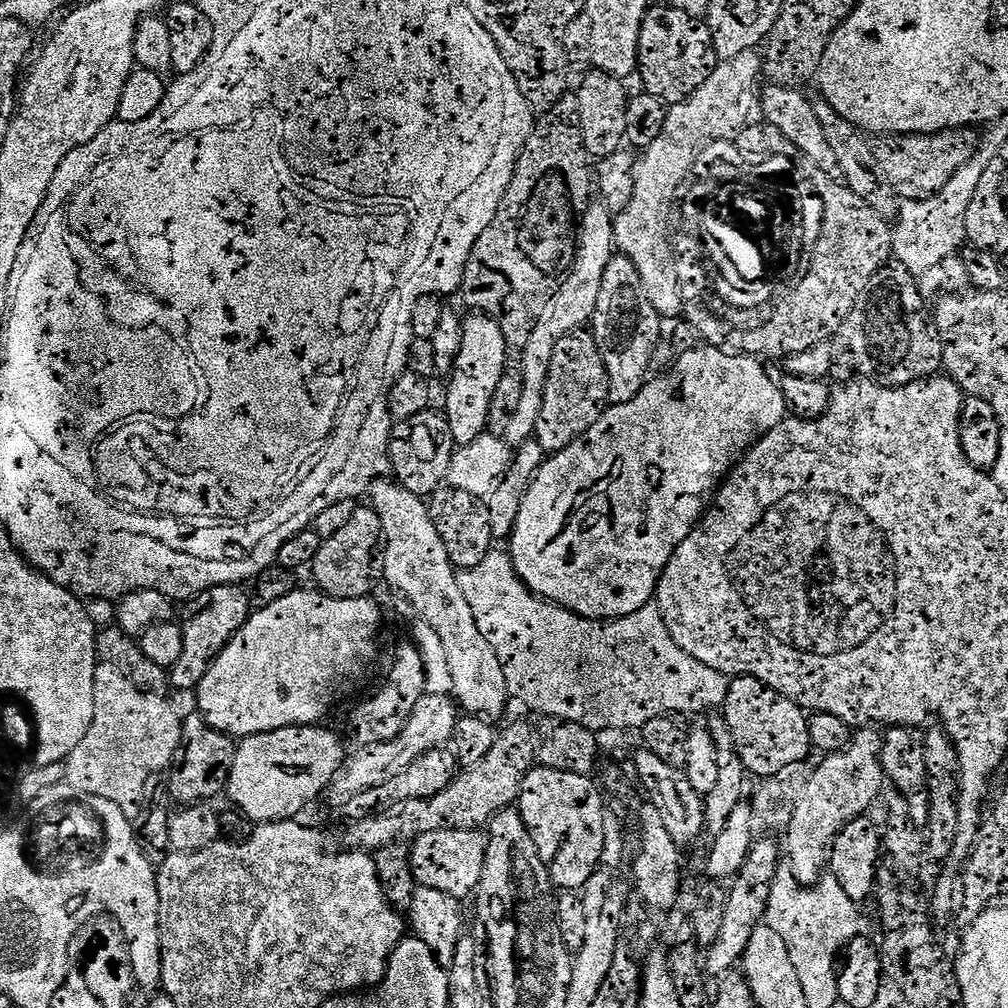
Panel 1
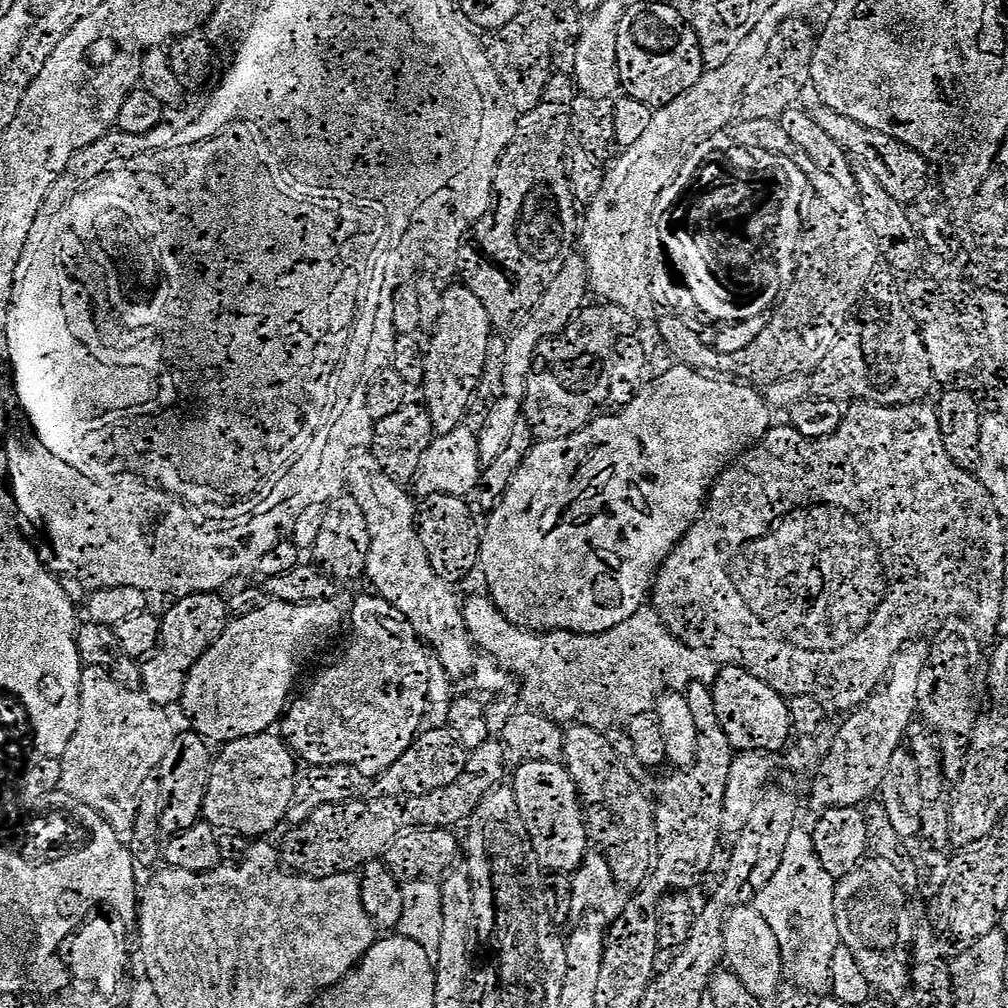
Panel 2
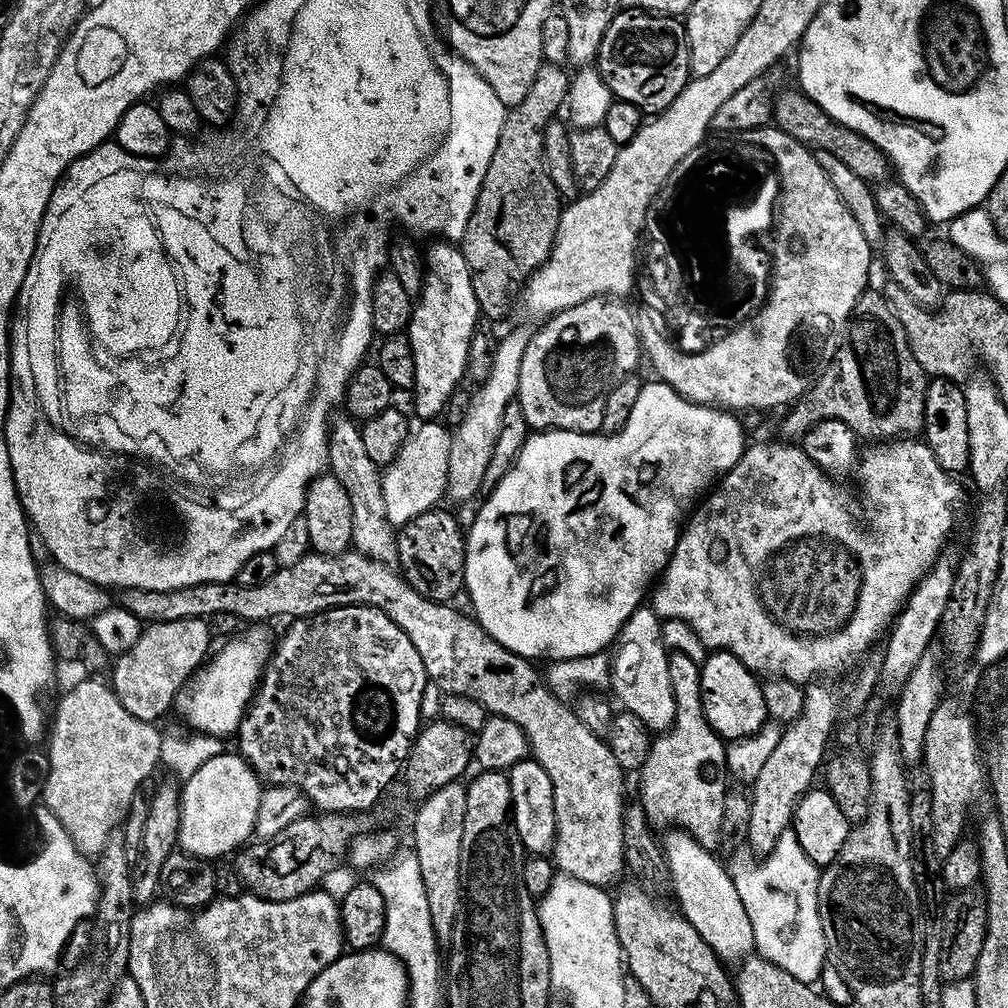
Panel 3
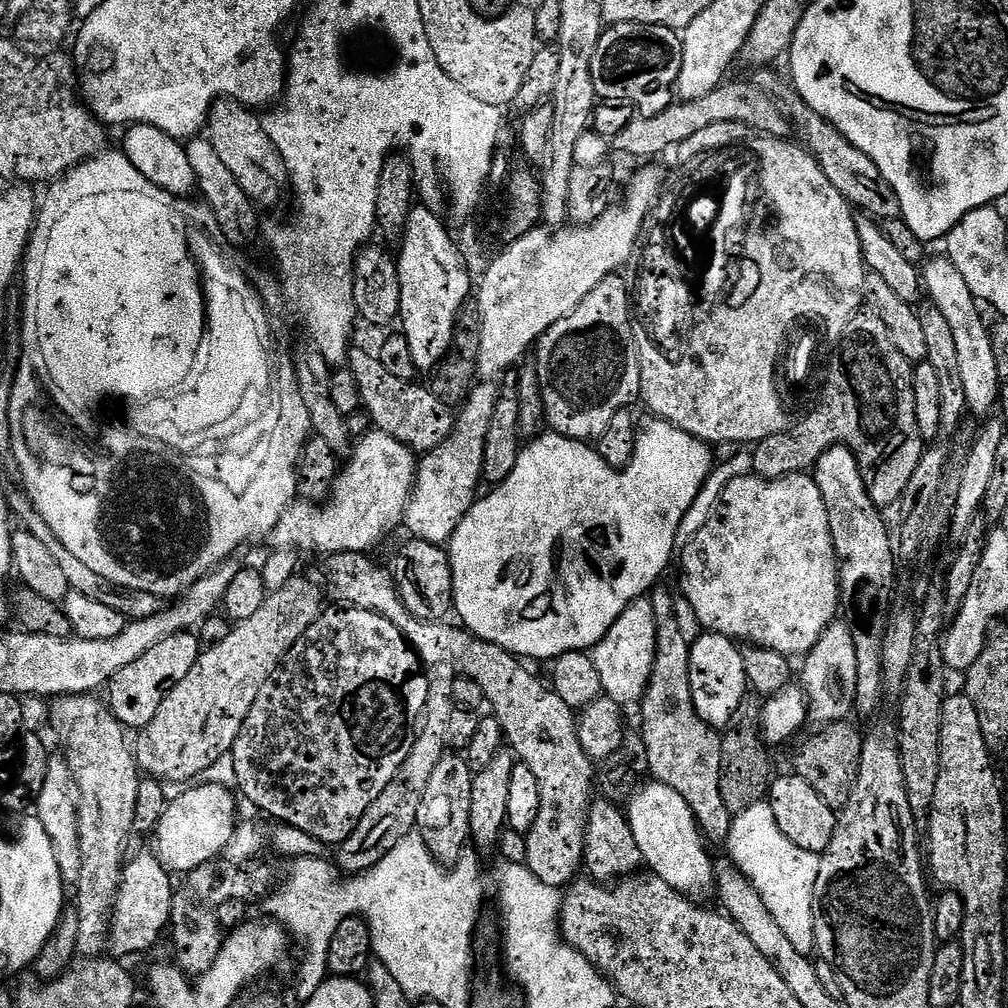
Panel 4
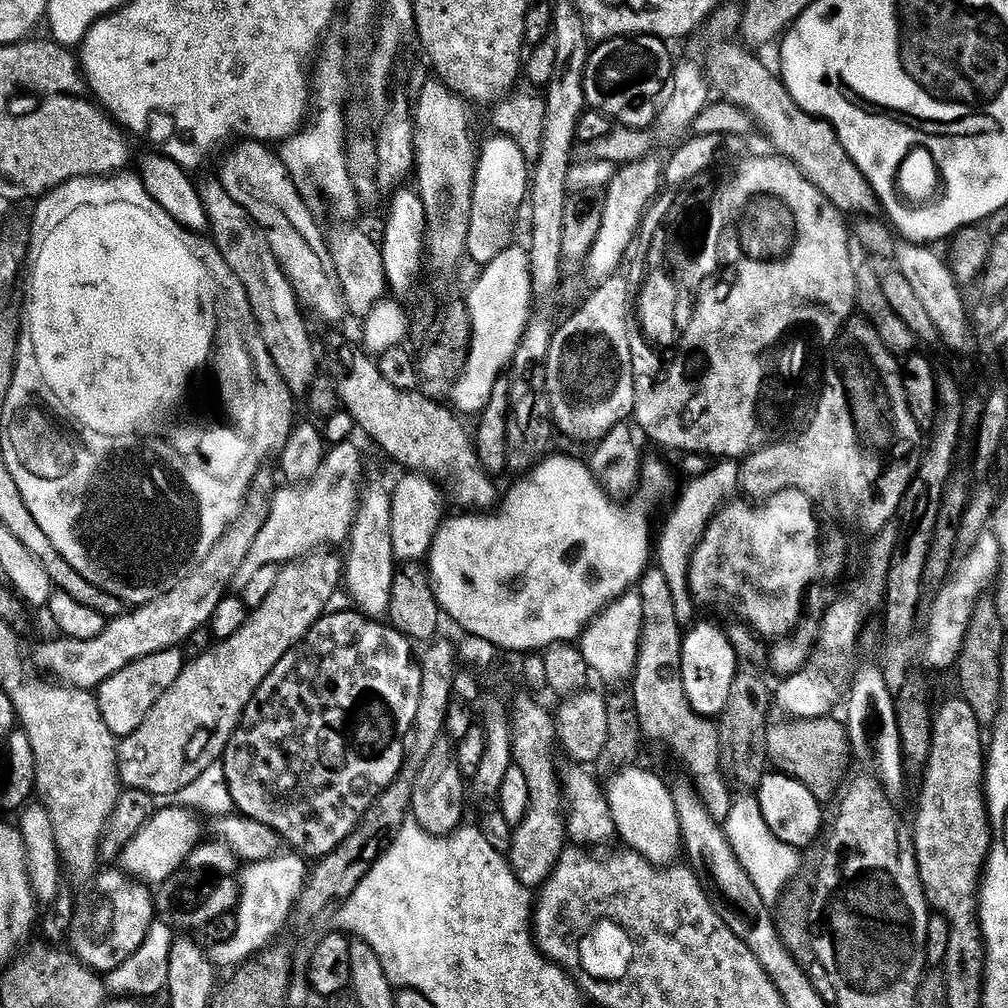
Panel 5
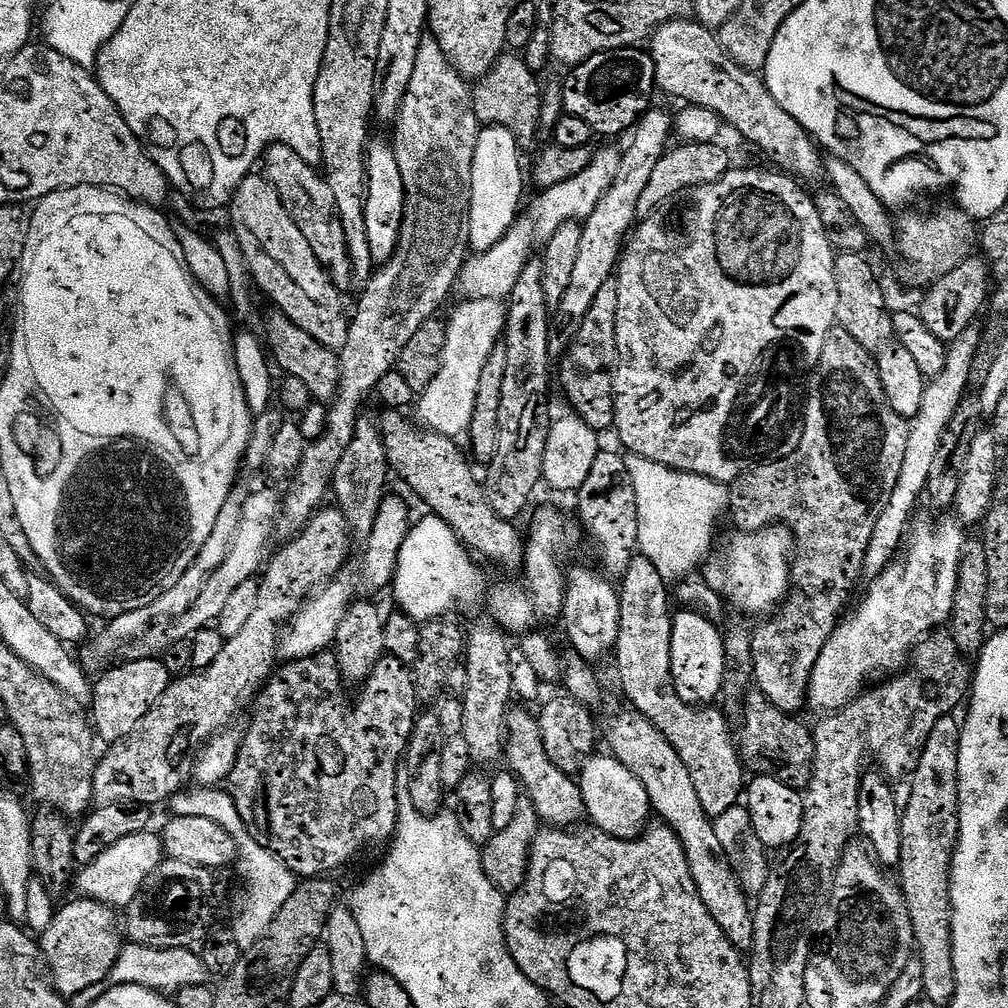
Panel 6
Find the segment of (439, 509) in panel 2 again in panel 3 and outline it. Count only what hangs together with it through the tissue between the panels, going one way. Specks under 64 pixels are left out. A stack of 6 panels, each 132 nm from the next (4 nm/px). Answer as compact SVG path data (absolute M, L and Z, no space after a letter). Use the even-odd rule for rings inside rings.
M433 510L422 514L417 520L412 520L405 526L398 536L398 560L402 565L409 581L415 582L414 587L418 594L425 596L427 600L433 600L435 604L451 605L456 595L465 591L464 571L466 570L466 554L468 542L465 529L460 529L460 524L448 512Z

